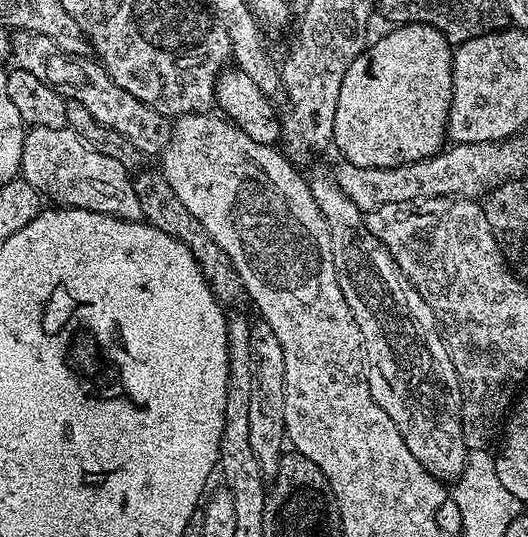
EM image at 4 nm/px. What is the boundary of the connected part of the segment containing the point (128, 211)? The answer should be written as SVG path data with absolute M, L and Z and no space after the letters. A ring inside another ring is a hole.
M33 126L24 135L20 174L40 195L64 208L109 214L127 222L144 217L133 175L118 160L102 156L74 131Z

